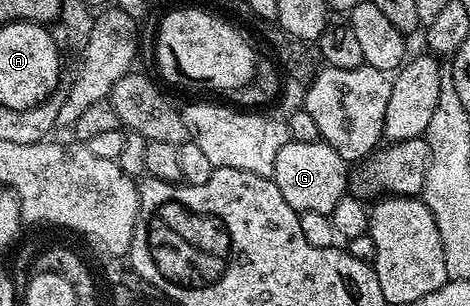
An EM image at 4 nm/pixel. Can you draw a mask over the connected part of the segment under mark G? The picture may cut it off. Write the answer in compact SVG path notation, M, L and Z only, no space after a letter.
M322 140L313 144L286 142L277 152L273 181L281 188L281 196L285 196L285 204L289 204L300 215L323 214L329 216L333 208L337 208L337 200L341 200L349 190L348 163L343 161L327 142Z

